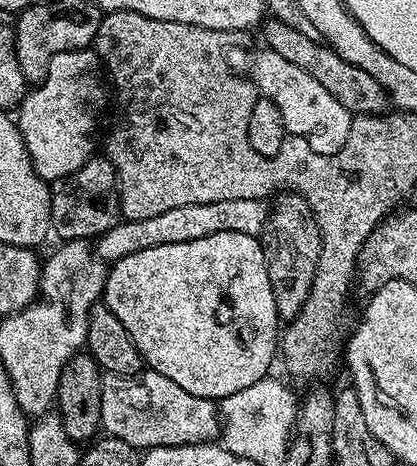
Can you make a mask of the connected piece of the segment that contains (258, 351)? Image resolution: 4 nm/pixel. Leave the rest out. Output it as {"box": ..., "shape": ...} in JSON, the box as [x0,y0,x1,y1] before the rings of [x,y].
{"box":[104,233,280,401],"shape":[[[212,233],[208,237],[200,237],[200,241],[184,241],[176,245],[156,245],[152,249],[140,249],[128,257],[118,259],[109,264],[106,272],[106,289],[104,302],[124,329],[128,329],[128,337],[136,345],[143,364],[149,370],[168,377],[168,381],[176,381],[180,389],[192,393],[196,397],[204,397],[221,401],[227,399],[232,393],[240,393],[240,389],[248,389],[248,385],[256,385],[256,381],[267,378],[271,374],[270,366],[280,351],[280,320],[276,301],[272,297],[272,285],[268,281],[266,268],[266,252],[259,240],[248,233]]]}

